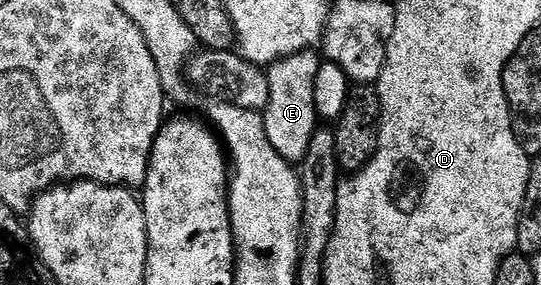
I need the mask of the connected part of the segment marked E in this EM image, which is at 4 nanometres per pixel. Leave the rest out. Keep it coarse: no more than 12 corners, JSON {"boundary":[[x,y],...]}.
{"boundary":[[310,49],[267,68],[263,130],[294,165],[319,126]]}

